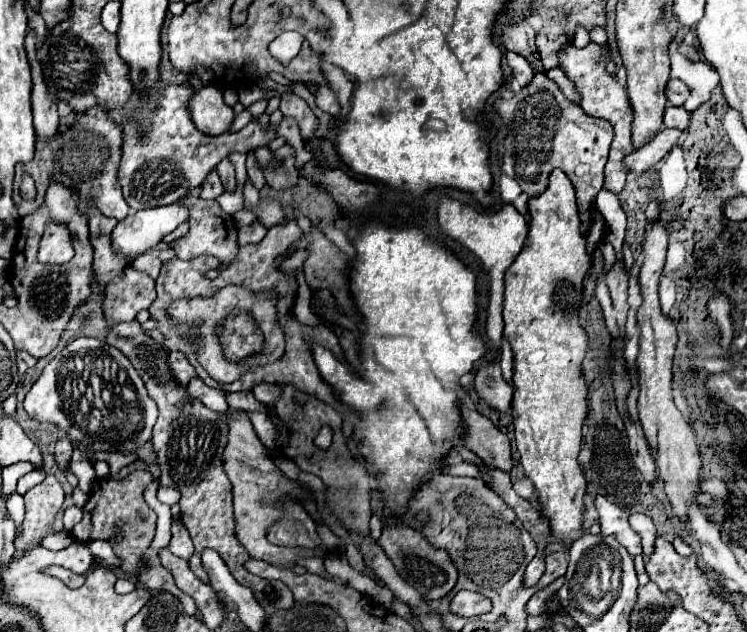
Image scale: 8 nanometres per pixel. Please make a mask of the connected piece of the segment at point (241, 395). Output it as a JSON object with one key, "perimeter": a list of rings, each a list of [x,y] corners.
{"perimeter":[[[238,391],[238,393],[226,393],[230,409],[242,409],[242,411],[266,411],[266,405],[256,401],[250,391]]]}

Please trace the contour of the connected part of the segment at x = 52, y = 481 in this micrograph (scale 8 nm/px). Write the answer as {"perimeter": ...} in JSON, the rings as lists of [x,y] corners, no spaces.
{"perimeter":[[[48,475],[40,485],[32,487],[26,495],[26,519],[22,523],[22,535],[14,539],[14,545],[20,553],[30,551],[34,545],[40,545],[42,537],[52,531],[54,515],[64,503],[64,489],[54,475]]]}

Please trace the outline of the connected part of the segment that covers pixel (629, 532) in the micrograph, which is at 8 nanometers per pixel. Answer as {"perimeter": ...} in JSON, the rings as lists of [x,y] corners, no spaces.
{"perimeter":[[[602,495],[596,497],[594,505],[596,505],[596,511],[598,511],[598,523],[600,523],[602,535],[604,537],[608,537],[608,535],[616,537],[616,541],[620,545],[624,545],[632,557],[642,555],[640,537],[634,533],[634,529],[630,527],[628,521],[630,513],[626,509],[620,509],[618,505],[610,503]]]}

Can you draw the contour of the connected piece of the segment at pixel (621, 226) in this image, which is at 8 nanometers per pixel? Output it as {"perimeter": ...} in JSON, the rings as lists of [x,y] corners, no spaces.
{"perimeter":[[[606,187],[596,197],[596,207],[606,219],[606,239],[612,243],[618,261],[624,261],[622,245],[626,233],[626,213],[616,195],[612,195]]]}

